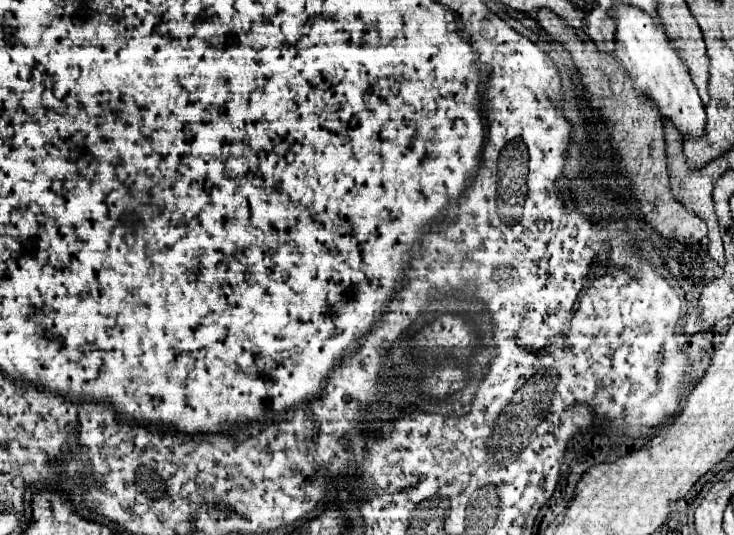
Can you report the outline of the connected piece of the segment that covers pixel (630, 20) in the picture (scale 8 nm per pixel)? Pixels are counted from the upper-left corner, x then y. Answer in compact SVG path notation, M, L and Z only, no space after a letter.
M614 1L610 15L616 23L614 55L630 73L634 87L642 91L646 97L650 97L654 105L660 109L660 115L672 119L672 123L680 129L682 135L704 135L706 113L700 95L692 83L692 77L688 75L688 67L684 67L680 51L670 43L672 39L668 39L664 27L646 11L640 11L638 7L628 7L620 1Z

